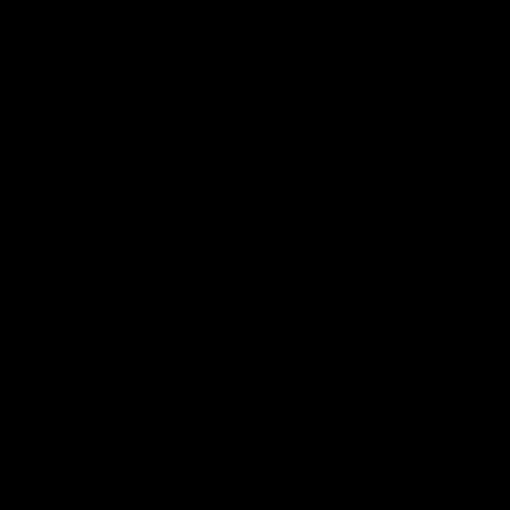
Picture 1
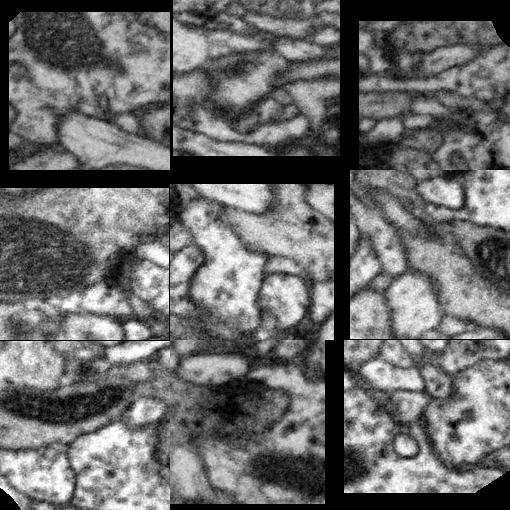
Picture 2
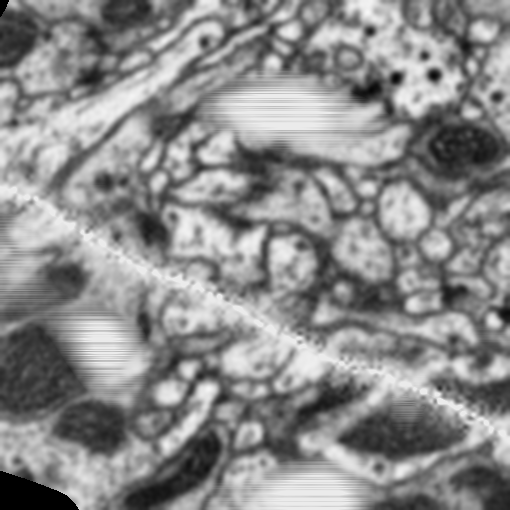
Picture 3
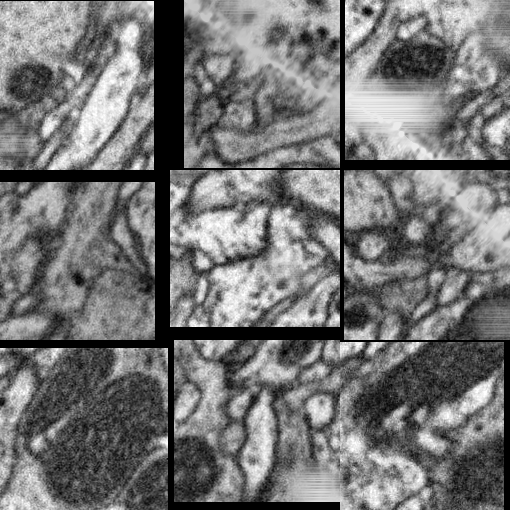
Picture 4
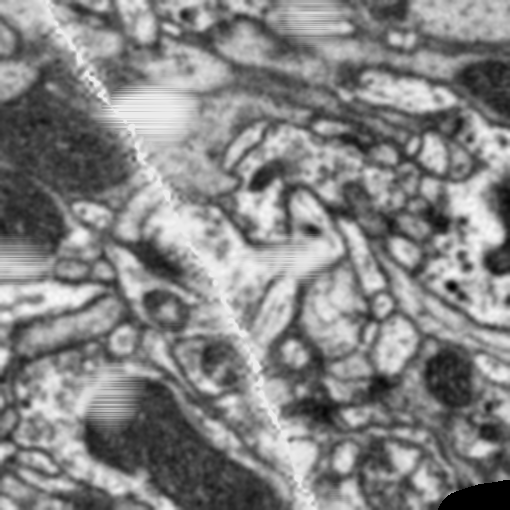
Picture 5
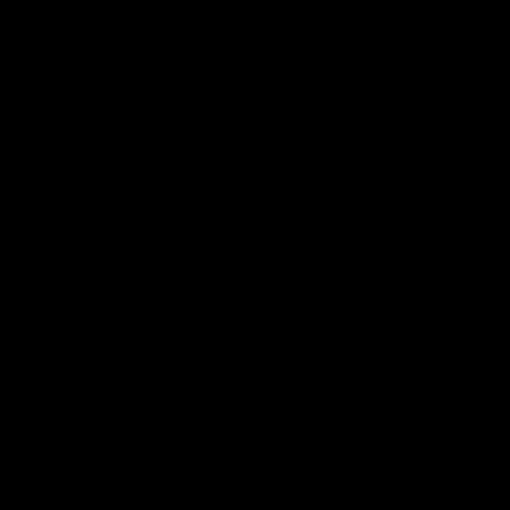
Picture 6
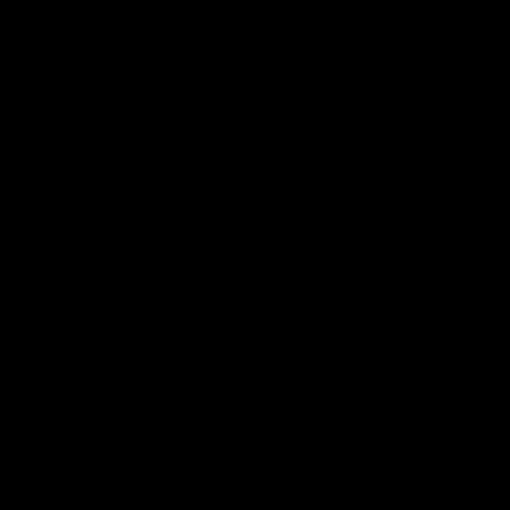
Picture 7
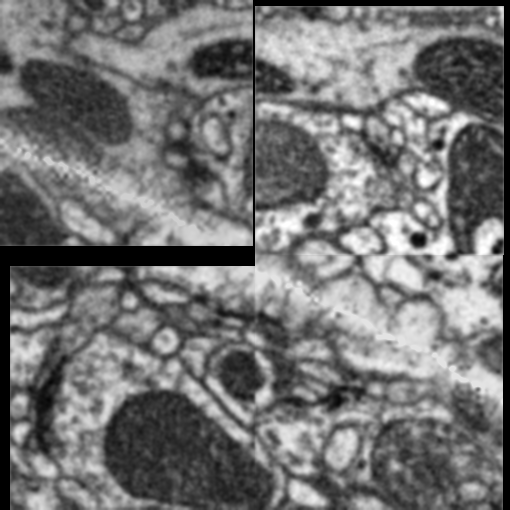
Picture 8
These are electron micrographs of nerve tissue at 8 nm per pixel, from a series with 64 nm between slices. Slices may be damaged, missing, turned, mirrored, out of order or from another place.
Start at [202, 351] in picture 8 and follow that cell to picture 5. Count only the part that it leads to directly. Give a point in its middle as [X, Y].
[153, 343]

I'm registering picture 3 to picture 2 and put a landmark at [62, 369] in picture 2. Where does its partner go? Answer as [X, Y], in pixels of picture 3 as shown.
[150, 452]

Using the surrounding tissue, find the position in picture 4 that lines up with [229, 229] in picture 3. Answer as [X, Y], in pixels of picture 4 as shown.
[233, 231]

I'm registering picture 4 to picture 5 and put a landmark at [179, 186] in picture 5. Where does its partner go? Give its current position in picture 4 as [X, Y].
[185, 302]

